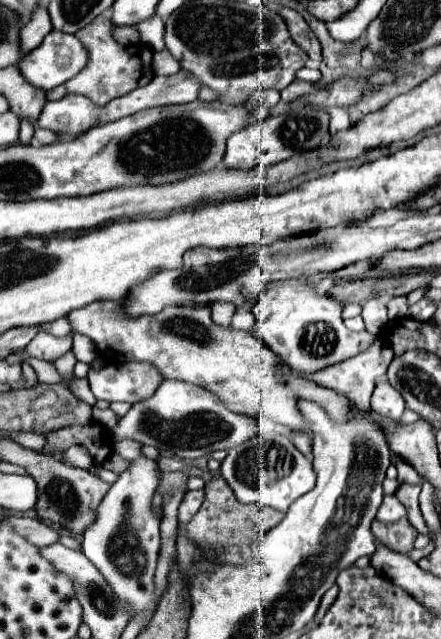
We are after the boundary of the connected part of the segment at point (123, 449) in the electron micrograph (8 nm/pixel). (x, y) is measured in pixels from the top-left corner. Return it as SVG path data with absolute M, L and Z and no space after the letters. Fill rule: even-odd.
M122 440L122 442L116 442L114 444L114 450L120 454L120 456L124 456L126 460L134 460L134 458L138 458L142 452L140 452L140 444L138 442L132 442L132 440Z

